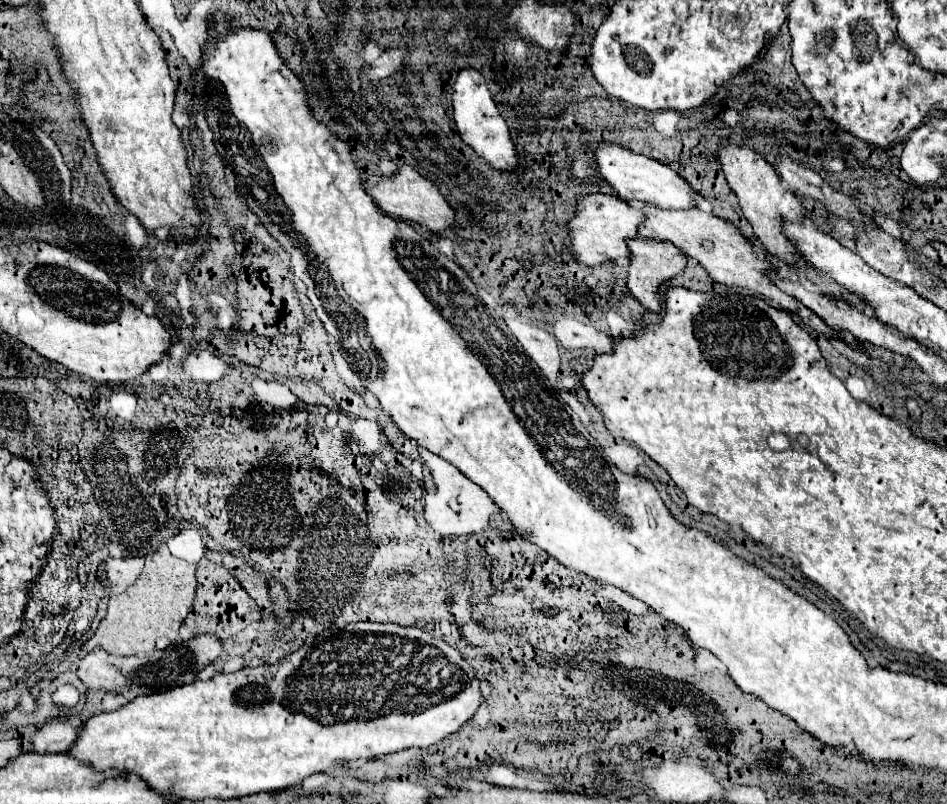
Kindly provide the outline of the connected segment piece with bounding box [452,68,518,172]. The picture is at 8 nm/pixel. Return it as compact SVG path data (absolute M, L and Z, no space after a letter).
M464 68L458 74L456 86L454 86L454 94L452 94L452 102L454 102L454 120L458 126L458 134L460 138L474 148L474 152L484 158L494 170L498 172L514 172L518 168L518 152L516 146L510 138L510 130L504 118L500 116L488 88L486 82L482 78L482 74L474 68Z

